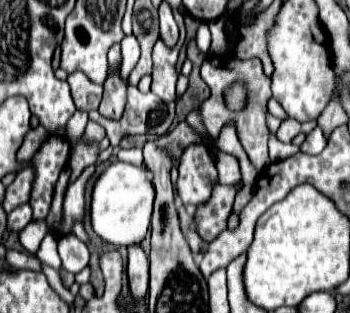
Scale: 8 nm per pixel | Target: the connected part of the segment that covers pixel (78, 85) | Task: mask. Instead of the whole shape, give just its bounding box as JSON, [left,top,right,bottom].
[68,72,102,112]

